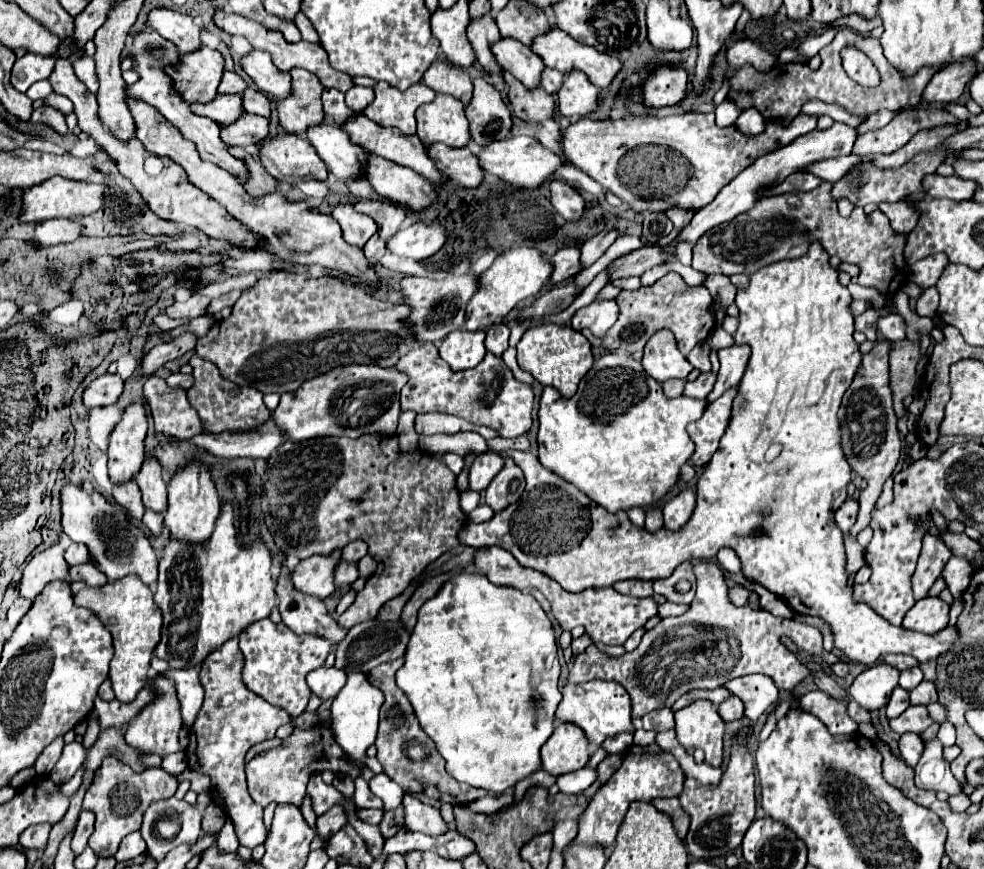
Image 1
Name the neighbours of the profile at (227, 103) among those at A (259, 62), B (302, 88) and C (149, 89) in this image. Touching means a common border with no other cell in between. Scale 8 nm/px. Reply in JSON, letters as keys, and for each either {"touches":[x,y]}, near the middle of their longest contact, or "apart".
{"A":"apart","B":"apart","C":{"touches":[204,116]}}

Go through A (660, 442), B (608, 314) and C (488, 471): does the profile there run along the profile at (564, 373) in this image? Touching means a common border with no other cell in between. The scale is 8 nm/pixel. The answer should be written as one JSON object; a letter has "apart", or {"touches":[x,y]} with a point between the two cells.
{"A":{"touches":[577,384]},"B":{"touches":[573,328]},"C":"apart"}

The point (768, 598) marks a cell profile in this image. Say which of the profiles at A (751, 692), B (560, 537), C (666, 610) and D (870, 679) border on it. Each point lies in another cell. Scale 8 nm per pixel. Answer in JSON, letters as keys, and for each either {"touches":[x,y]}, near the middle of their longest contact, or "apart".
{"A":"apart","B":{"touches":[774,594]},"C":"apart","D":"apart"}

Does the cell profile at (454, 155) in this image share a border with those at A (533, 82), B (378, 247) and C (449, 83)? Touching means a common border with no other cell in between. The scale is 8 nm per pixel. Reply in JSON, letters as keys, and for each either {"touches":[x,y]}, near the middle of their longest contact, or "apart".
{"A":"apart","B":"apart","C":"apart"}

